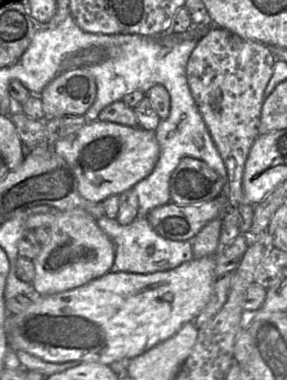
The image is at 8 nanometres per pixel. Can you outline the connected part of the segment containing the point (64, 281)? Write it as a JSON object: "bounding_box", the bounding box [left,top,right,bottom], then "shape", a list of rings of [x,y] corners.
{"bounding_box":[32,209,115,295],"shape":[[[73,209],[70,211],[65,212],[56,212],[56,219],[54,223],[50,226],[51,235],[50,239],[47,243],[42,245],[40,253],[37,255],[35,259],[32,259],[35,266],[35,277],[32,281],[32,284],[34,286],[34,289],[36,292],[40,295],[50,295],[55,294],[67,290],[71,290],[77,287],[80,287],[82,285],[85,285],[89,283],[90,281],[97,279],[106,273],[111,271],[112,265],[114,263],[115,259],[115,245],[112,242],[112,240],[108,237],[108,235],[98,226],[97,220],[88,212],[82,210],[82,209]]]}

